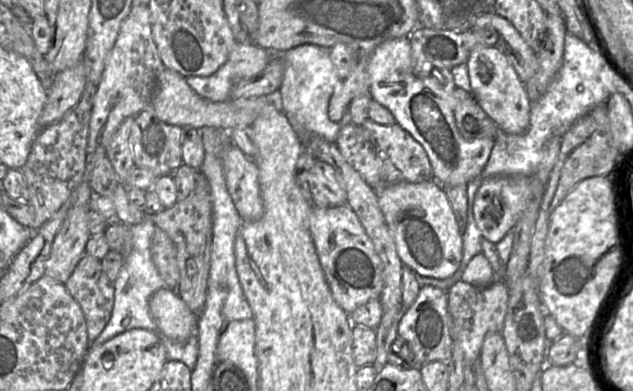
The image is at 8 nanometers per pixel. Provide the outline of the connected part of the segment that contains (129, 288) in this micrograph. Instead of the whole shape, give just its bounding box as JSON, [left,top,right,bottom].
[90,217,168,347]

